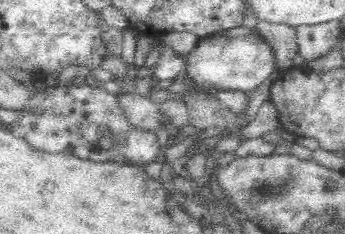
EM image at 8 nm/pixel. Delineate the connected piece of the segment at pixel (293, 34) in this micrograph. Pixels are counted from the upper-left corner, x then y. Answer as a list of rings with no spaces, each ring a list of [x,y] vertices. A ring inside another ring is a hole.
[[[257,17],[257,29],[274,47],[277,54],[277,70],[281,71],[294,66],[292,59],[299,52],[297,43],[297,27],[284,23],[274,23]]]

